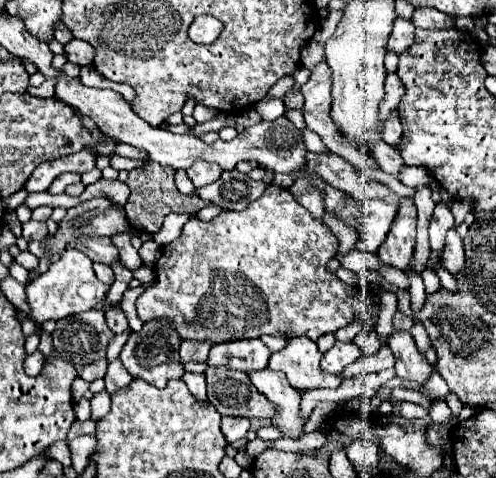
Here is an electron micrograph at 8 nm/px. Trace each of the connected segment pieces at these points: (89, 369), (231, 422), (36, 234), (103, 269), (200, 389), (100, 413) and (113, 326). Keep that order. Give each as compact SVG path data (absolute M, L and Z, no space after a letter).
M101 359L99 363L91 363L91 365L83 367L83 371L81 371L79 377L91 383L91 381L95 381L95 379L103 379L103 377L105 377L105 371L107 371L107 361Z
M221 417L221 431L229 443L245 437L249 431L249 419L243 417Z
M27 221L23 223L23 237L27 241L43 241L47 237L49 229L47 229L47 223L45 221Z
M93 263L93 269L95 269L95 275L97 275L99 281L103 281L107 285L111 285L115 281L113 269L109 265L105 265L105 263Z
M185 371L183 373L183 381L185 385L189 387L189 391L203 403L207 397L205 397L205 375L203 373L189 373Z
M101 391L101 393L95 393L95 397L91 399L91 421L99 421L103 419L107 413L109 413L109 407L111 407L111 395Z
M115 305L113 309L109 309L105 315L107 315L107 327L109 327L113 333L123 333L123 331L129 327L129 323L127 323L127 319L125 319L125 313L121 311L119 305Z

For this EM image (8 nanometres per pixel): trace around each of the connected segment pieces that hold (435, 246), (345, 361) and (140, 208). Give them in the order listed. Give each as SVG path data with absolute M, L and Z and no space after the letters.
M437 203L433 217L431 217L431 225L429 225L429 239L431 239L431 259L437 261L437 255L441 253L443 245L445 245L445 233L455 225L451 209L445 203Z
M351 341L351 343L335 343L327 353L323 353L323 359L321 359L321 367L323 371L327 373L339 373L343 371L349 363L357 361L361 357L361 351L359 347Z
M155 161L129 171L129 179L125 183L131 189L131 195L125 205L125 213L127 213L129 225L135 231L145 231L153 235L159 231L165 215L169 213L193 213L195 215L197 211L211 204L209 201L199 199L197 195L181 195L173 183L173 175L175 175L173 167L163 167Z

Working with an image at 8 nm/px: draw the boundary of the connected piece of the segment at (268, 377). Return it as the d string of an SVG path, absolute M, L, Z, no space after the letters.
M269 367L251 371L247 373L249 381L269 399L277 405L277 415L273 417L273 423L279 425L291 439L301 437L303 421L299 417L299 403L301 403L301 393L295 391L285 375L281 371L273 371Z

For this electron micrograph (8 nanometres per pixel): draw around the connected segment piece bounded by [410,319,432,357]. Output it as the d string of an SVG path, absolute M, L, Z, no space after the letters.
M413 319L413 322L414 325L410 329L410 333L419 349L419 352L424 357L425 351L432 346L431 341L422 323L417 319Z

